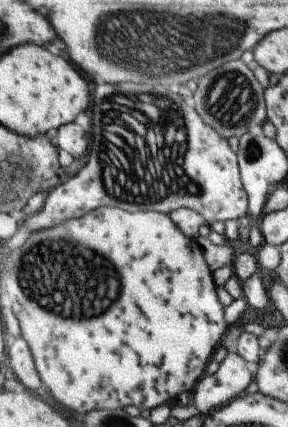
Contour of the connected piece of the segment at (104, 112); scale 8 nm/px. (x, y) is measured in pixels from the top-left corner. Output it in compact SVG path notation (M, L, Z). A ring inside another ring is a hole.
M130 82L100 84L92 112L94 136L88 164L72 178L72 182L68 179L46 196L41 210L28 218L30 230L62 224L68 218L84 216L100 206L118 206L130 212L158 210L164 214L170 214L176 208L192 208L200 212L210 225L216 220L236 220L238 225L248 224L250 216L247 217L247 213L251 213L249 196L244 188L238 153L232 150L226 138L222 138L200 118L200 114L192 108L192 102L180 96L180 90L164 90L164 86L156 86L156 82L152 82L152 86L136 86Z

